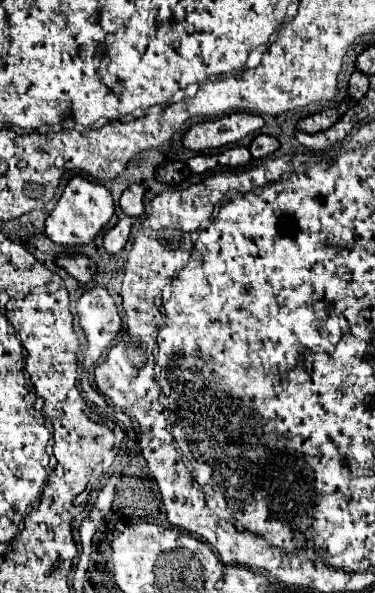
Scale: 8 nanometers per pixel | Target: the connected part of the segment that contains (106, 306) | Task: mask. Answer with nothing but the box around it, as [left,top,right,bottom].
[76,284,120,366]

